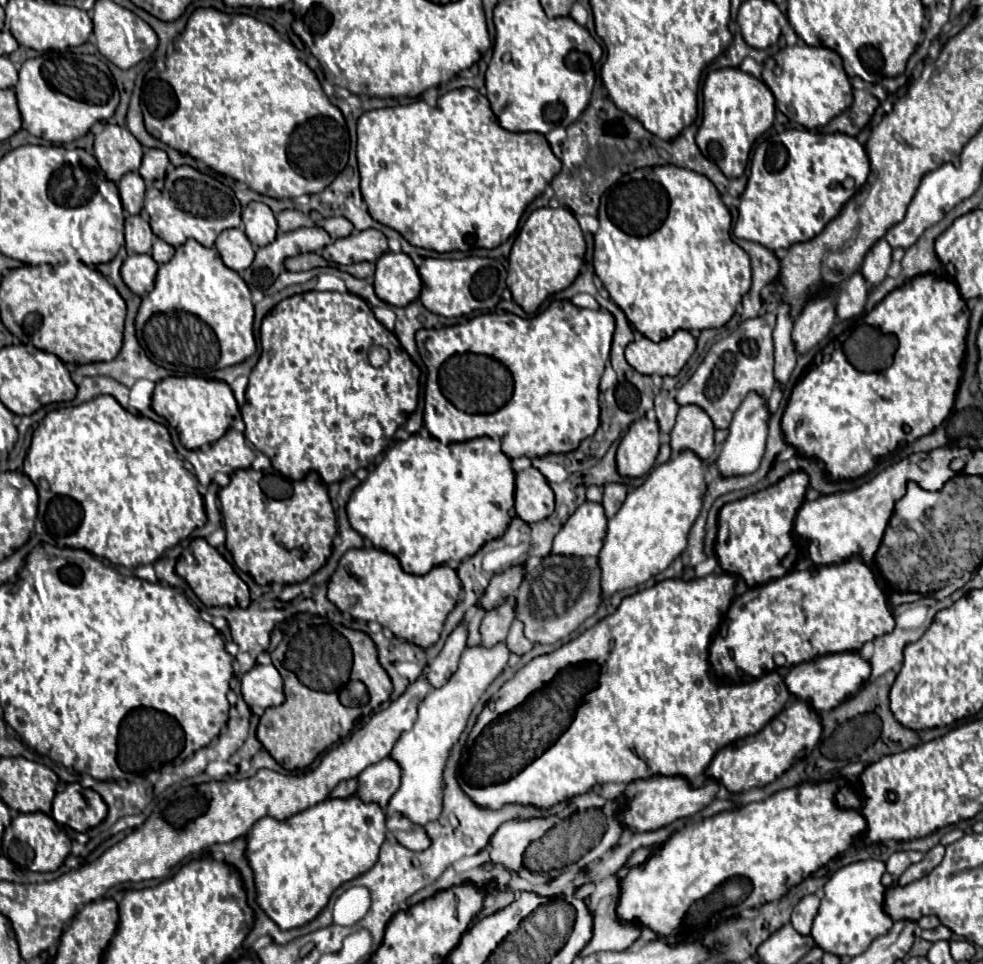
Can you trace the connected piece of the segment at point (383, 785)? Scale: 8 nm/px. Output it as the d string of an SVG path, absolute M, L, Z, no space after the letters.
M383 758L379 764L373 764L365 768L357 776L357 796L363 802L375 802L383 810L387 808L387 800L397 792L399 788L399 766L391 758Z

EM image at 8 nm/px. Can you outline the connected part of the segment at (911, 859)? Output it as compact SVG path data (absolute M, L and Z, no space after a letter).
M895 852L889 860L887 860L887 872L893 878L899 878L911 864L919 862L923 858L921 852Z

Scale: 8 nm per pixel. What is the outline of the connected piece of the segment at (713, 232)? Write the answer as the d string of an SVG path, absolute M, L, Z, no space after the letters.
M653 166L653 168L643 168L635 170L633 174L625 174L613 188L609 188L603 198L601 198L601 206L599 206L599 230L595 234L595 256L593 256L593 266L595 266L595 274L601 278L603 286L607 288L611 300L625 312L627 320L649 340L653 342L661 342L663 338L669 338L675 334L675 330L705 330L705 328L721 328L723 324L727 324L731 320L731 316L735 314L735 306L741 302L743 294L749 290L751 286L751 262L747 252L743 252L743 248L739 248L733 240L731 240L731 214L725 208L725 204L721 202L721 194L717 192L717 188L713 186L713 182L697 172L685 170L685 168L677 168L677 166Z

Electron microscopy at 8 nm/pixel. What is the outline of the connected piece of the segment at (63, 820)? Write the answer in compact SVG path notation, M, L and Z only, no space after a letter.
M75 782L55 794L51 816L57 824L85 832L105 820L107 804L95 790L83 788Z

